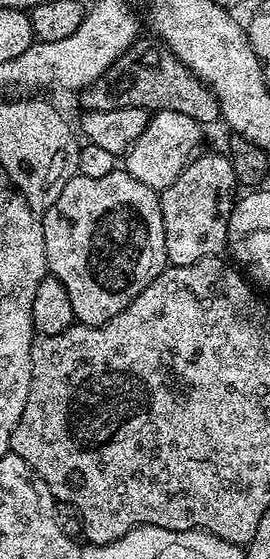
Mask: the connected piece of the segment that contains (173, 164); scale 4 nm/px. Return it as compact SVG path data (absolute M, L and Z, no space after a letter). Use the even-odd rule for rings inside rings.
M160 109L152 112L147 119L145 131L137 138L137 143L125 154L125 171L137 179L137 183L145 183L145 187L156 191L167 189L181 175L181 171L200 152L199 144L203 141L204 126L197 124L189 115L181 115L181 111Z

